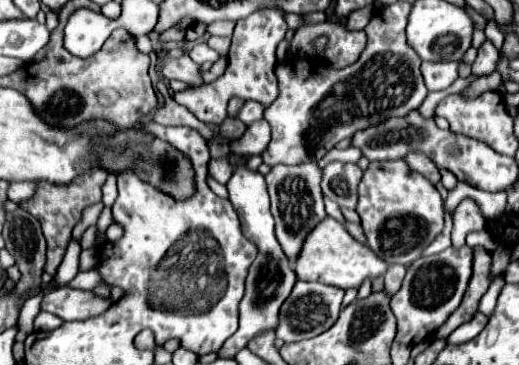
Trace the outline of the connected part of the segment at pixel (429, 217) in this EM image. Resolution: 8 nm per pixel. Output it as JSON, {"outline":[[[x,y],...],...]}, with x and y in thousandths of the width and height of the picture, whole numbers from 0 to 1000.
{"outline":[[[775,436],[713,447],[690,507],[690,534],[686,584],[697,600],[709,677],[748,726],[802,715],[855,622],[855,556],[844,518]]]}

